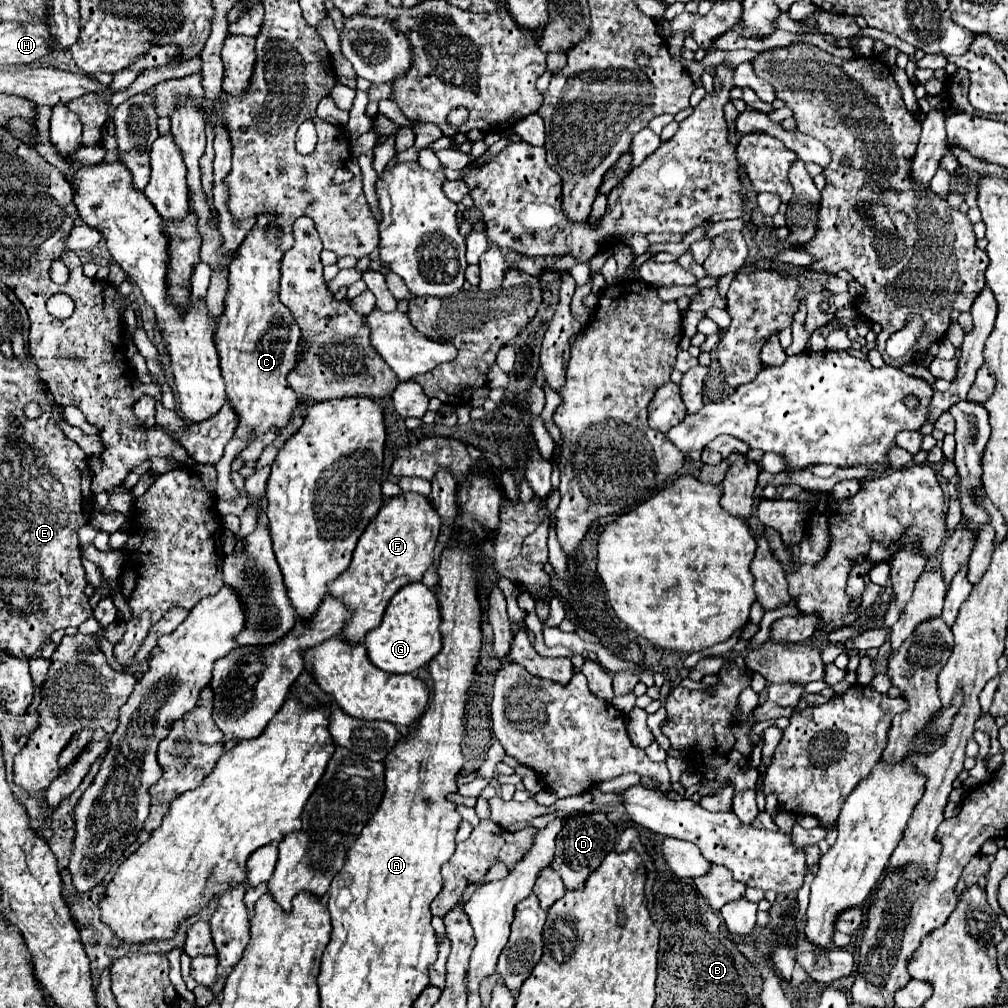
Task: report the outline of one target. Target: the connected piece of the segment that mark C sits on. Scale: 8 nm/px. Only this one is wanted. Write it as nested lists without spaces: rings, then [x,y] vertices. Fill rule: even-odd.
[[[259,214],[255,228],[237,248],[235,258],[229,264],[225,312],[217,324],[217,354],[229,402],[239,414],[239,426],[235,432],[239,438],[245,438],[251,432],[263,436],[271,428],[277,428],[279,434],[297,406],[297,394],[289,388],[287,376],[297,366],[295,348],[301,330],[297,328],[289,308],[285,308],[277,296],[281,278],[279,264],[285,252],[277,242],[267,238],[267,226],[271,222],[271,216]]]

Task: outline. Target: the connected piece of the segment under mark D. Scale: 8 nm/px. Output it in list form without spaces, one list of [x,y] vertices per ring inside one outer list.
[[[605,814],[569,818],[557,836],[557,850],[553,862],[553,868],[559,872],[565,890],[581,890],[585,886],[587,876],[601,864],[603,856],[615,848],[617,840],[619,840],[619,830],[615,828],[615,824],[607,820]]]

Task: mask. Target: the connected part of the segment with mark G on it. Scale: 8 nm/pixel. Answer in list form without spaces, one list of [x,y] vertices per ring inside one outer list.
[[[421,582],[407,584],[391,598],[383,622],[365,636],[365,648],[371,664],[391,674],[411,674],[417,668],[429,664],[441,650],[439,624],[441,616],[435,592]]]

